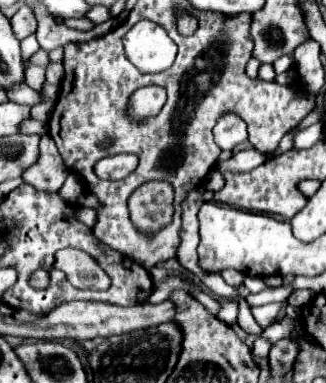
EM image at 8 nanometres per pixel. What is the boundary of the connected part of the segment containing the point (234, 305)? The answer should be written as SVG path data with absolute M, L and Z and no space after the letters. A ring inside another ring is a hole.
M216 298L216 300L218 300L218 304L220 304L218 318L220 318L224 324L232 326L232 324L236 322L236 318L238 318L238 302L226 300L226 298Z

